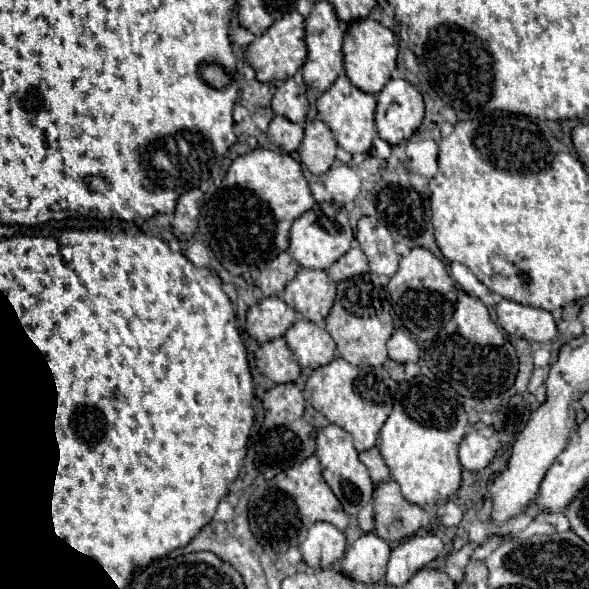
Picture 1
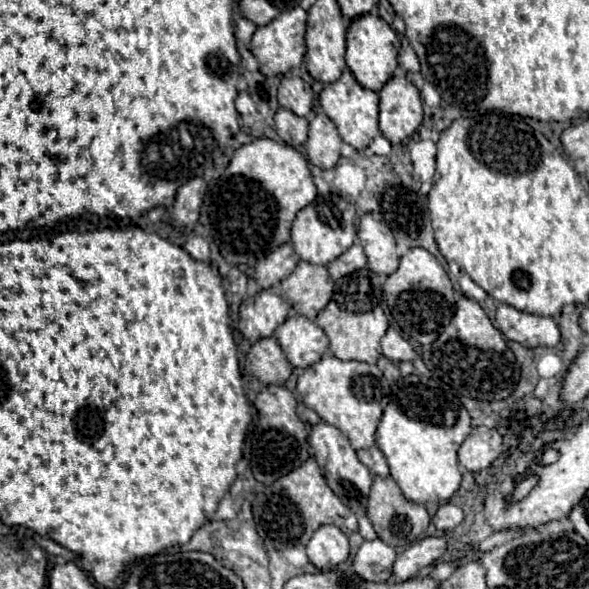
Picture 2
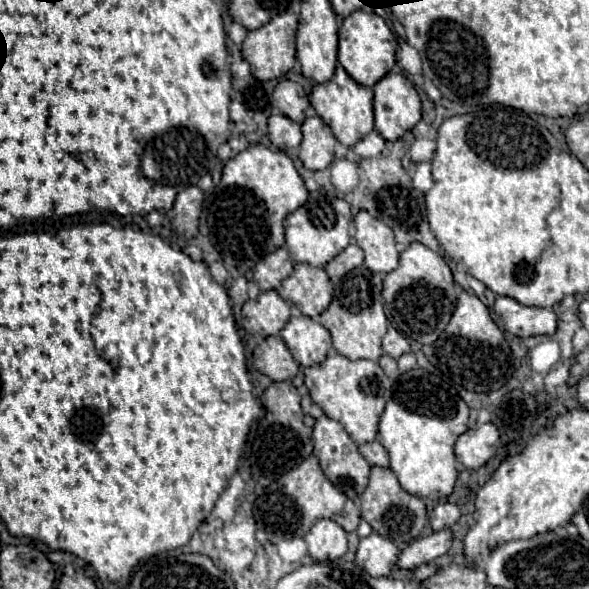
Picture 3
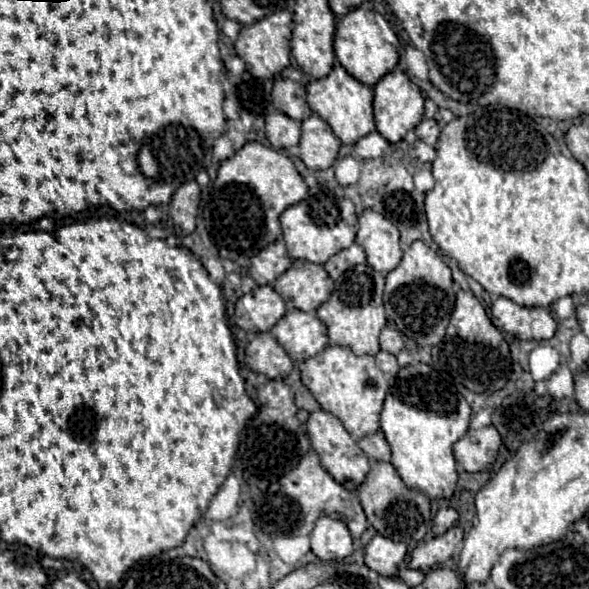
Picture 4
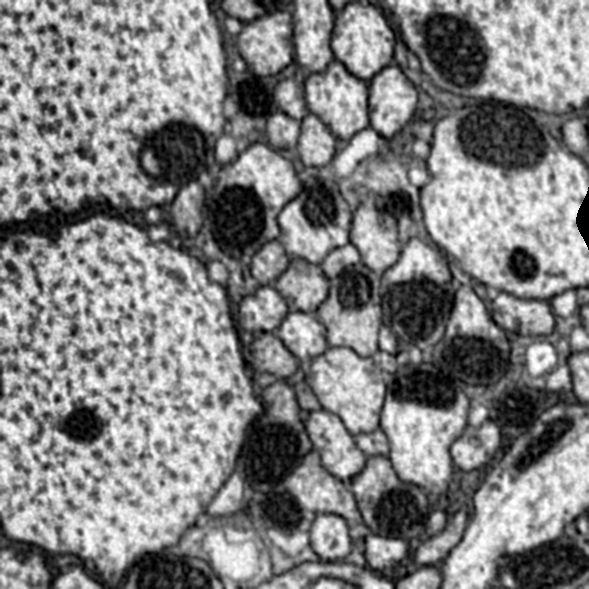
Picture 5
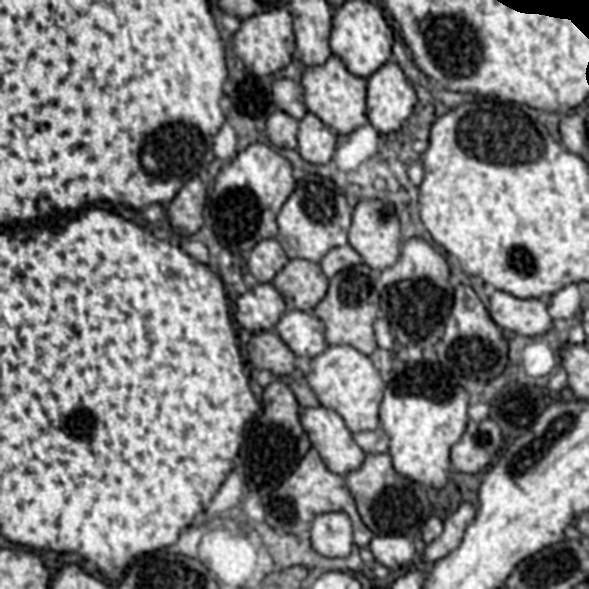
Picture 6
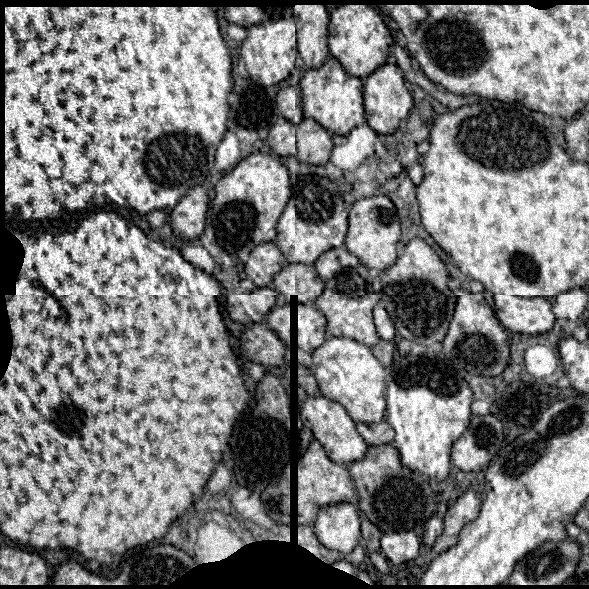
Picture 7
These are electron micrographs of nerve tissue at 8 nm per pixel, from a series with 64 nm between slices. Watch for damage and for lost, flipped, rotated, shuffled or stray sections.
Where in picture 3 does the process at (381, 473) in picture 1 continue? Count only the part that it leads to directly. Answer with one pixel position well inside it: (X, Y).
(375, 453)

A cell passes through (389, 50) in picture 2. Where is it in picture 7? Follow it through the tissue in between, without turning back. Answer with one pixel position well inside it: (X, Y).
(357, 38)

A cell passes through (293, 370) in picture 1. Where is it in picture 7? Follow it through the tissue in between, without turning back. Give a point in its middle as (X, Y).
(260, 345)

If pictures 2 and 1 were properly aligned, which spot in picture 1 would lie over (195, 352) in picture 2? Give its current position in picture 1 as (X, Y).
(200, 350)

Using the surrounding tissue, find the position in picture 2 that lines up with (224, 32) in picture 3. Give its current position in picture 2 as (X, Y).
(230, 25)

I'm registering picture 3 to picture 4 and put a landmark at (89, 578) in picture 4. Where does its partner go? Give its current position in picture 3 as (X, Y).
(94, 574)

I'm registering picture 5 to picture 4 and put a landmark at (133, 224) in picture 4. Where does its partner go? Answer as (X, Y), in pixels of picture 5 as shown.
(135, 226)

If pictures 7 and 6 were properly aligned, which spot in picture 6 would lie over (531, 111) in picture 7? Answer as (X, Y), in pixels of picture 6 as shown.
(524, 105)

